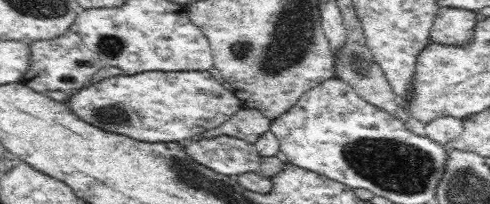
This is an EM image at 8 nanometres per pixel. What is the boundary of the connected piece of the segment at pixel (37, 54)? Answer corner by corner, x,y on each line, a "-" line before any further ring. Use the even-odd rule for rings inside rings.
66,31
62,37
30,42
31,64
22,77
22,83
40,93
47,91
76,92
92,83
92,77
102,67
102,62
87,49
78,33

